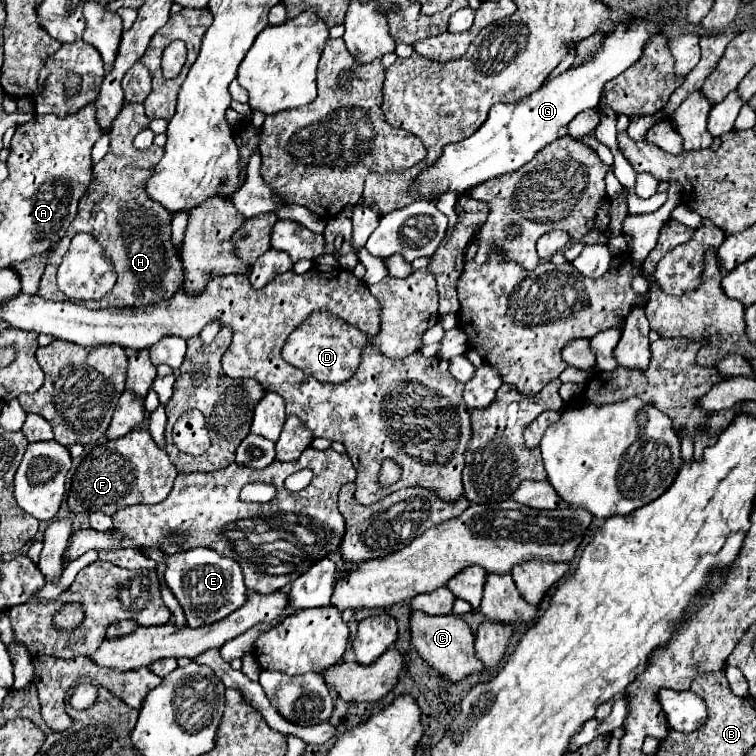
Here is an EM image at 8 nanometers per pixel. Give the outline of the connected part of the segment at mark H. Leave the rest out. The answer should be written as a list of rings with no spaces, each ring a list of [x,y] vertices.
[[[123,104],[121,112],[111,124],[109,130],[109,152],[105,158],[93,166],[93,180],[81,198],[79,212],[71,222],[66,235],[55,246],[51,260],[47,262],[43,280],[39,284],[39,294],[47,296],[47,300],[63,300],[63,292],[57,288],[57,268],[61,264],[71,240],[79,232],[93,234],[99,244],[105,248],[105,254],[115,264],[119,274],[113,290],[101,298],[89,302],[91,308],[107,308],[107,306],[127,306],[127,304],[147,304],[167,300],[173,296],[183,284],[183,262],[177,256],[171,244],[171,216],[159,208],[159,204],[147,200],[143,196],[143,180],[151,176],[151,168],[159,164],[163,158],[163,148],[151,146],[147,150],[135,150],[133,138],[149,126],[149,118],[145,116],[143,104]]]

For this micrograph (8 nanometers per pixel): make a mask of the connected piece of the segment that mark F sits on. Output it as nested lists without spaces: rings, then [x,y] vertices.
[[[131,430],[121,438],[105,440],[97,444],[77,466],[71,478],[69,510],[83,512],[107,512],[115,514],[121,508],[135,504],[157,504],[173,488],[177,468],[171,464],[165,450],[161,450],[147,430]]]

